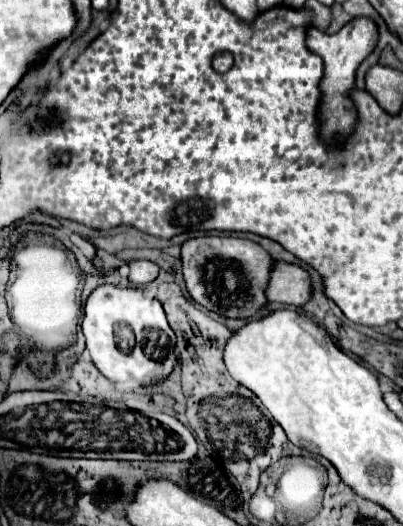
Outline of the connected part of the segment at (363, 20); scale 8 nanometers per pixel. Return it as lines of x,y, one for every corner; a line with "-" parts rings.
358,16
344,24
344,28
338,34
324,34
318,28
310,28
306,32
306,48
314,54
318,54
324,60
324,78
322,78
322,106
320,106
320,132
326,140
348,136
356,126
356,108
352,104
350,90
354,88
354,76
360,62
374,50
378,42
378,26
368,16

